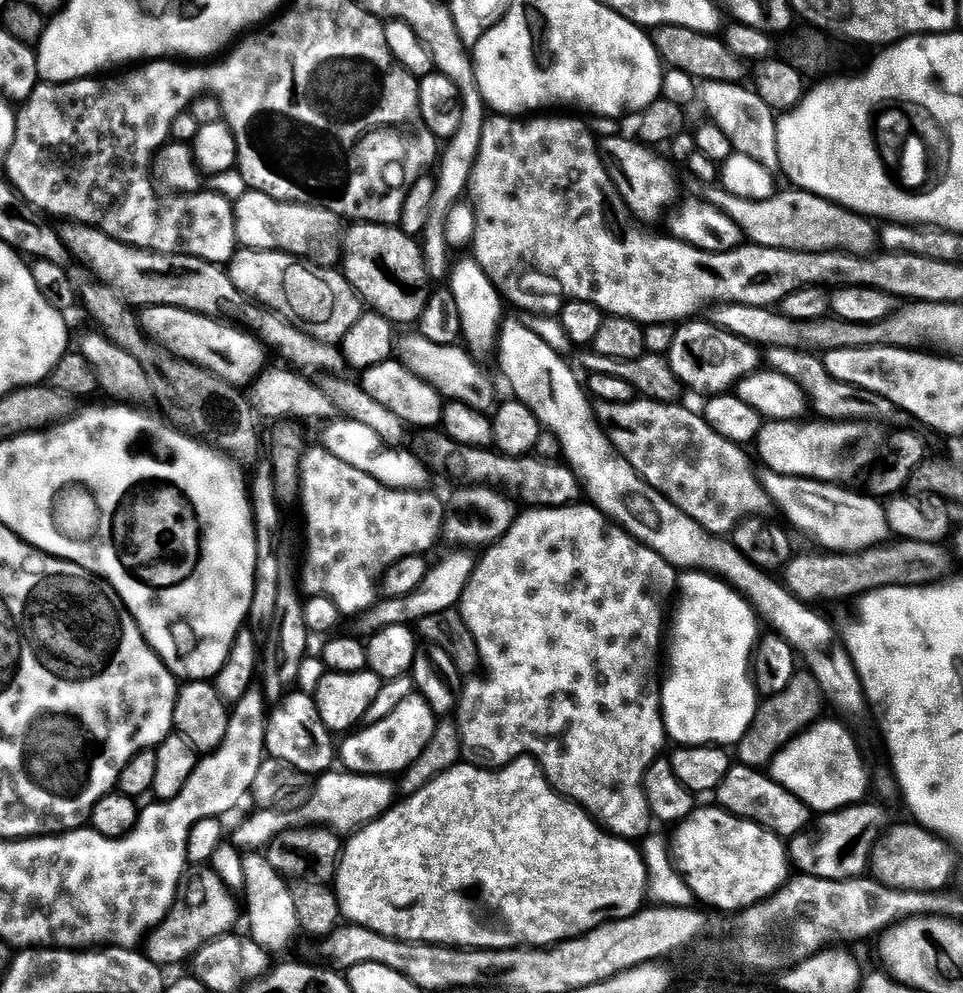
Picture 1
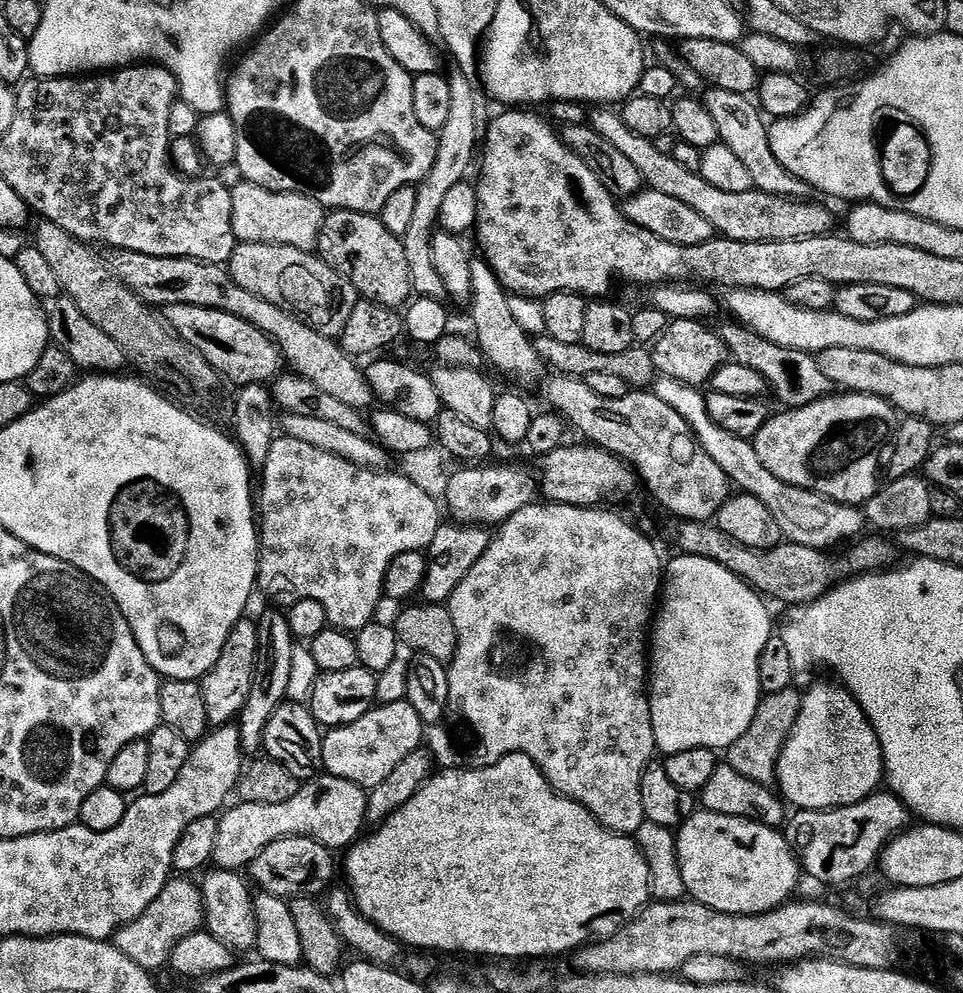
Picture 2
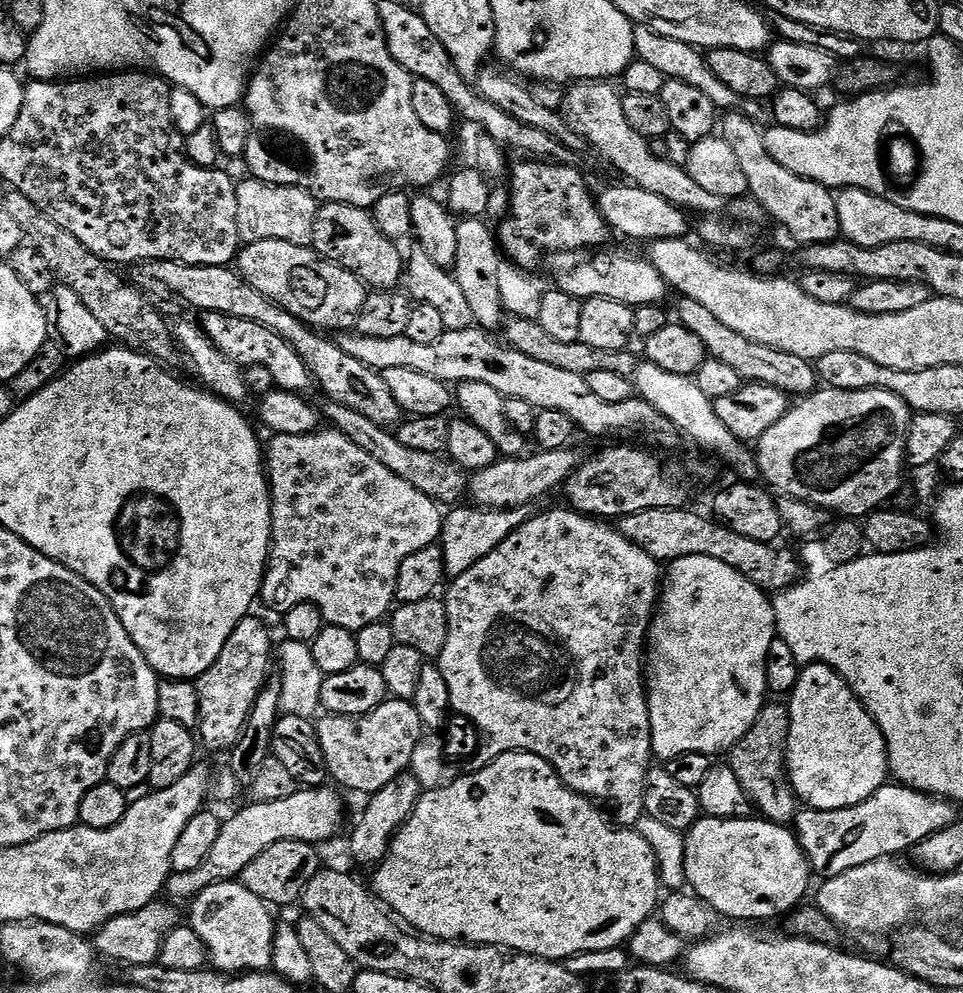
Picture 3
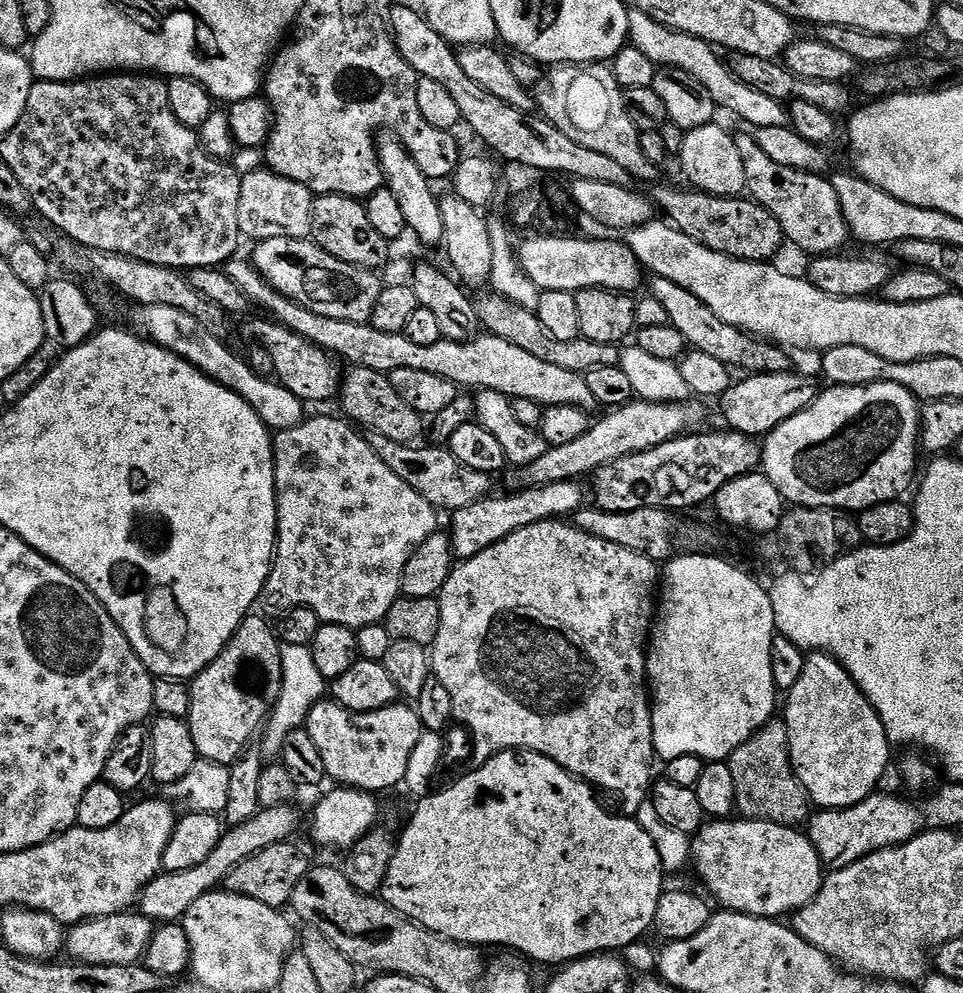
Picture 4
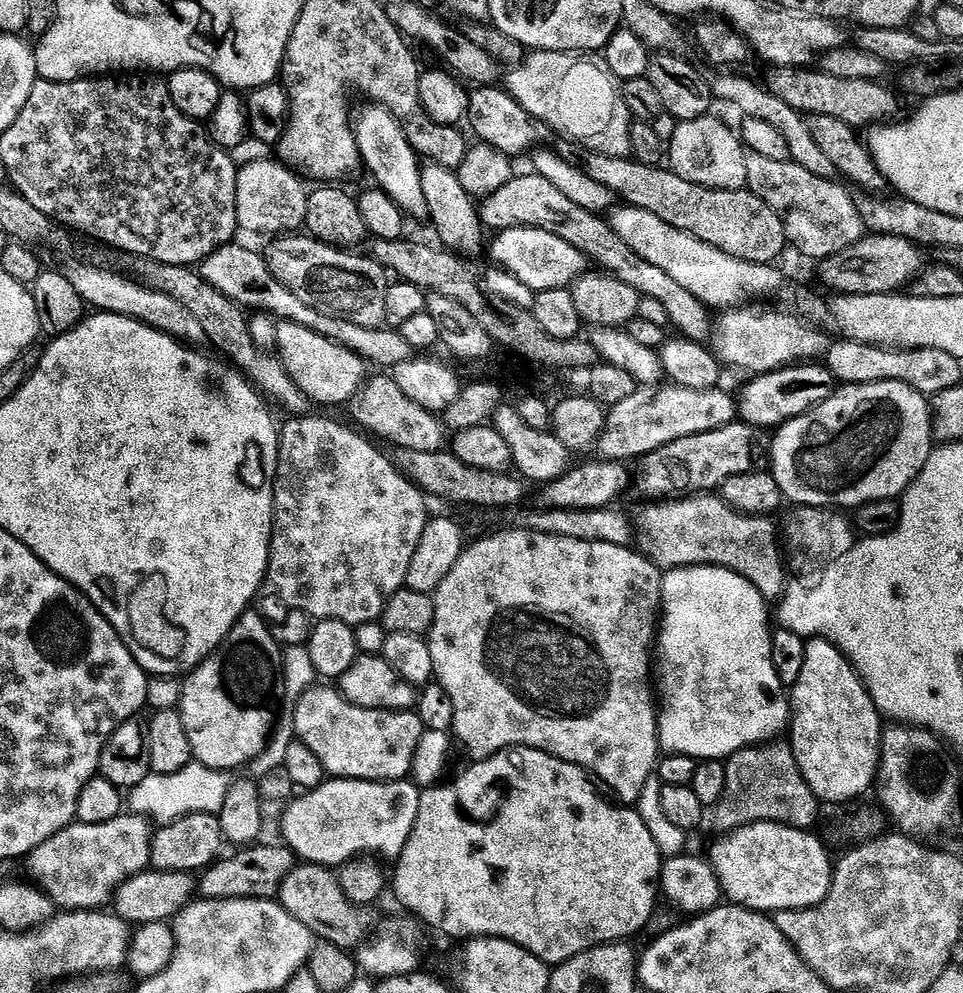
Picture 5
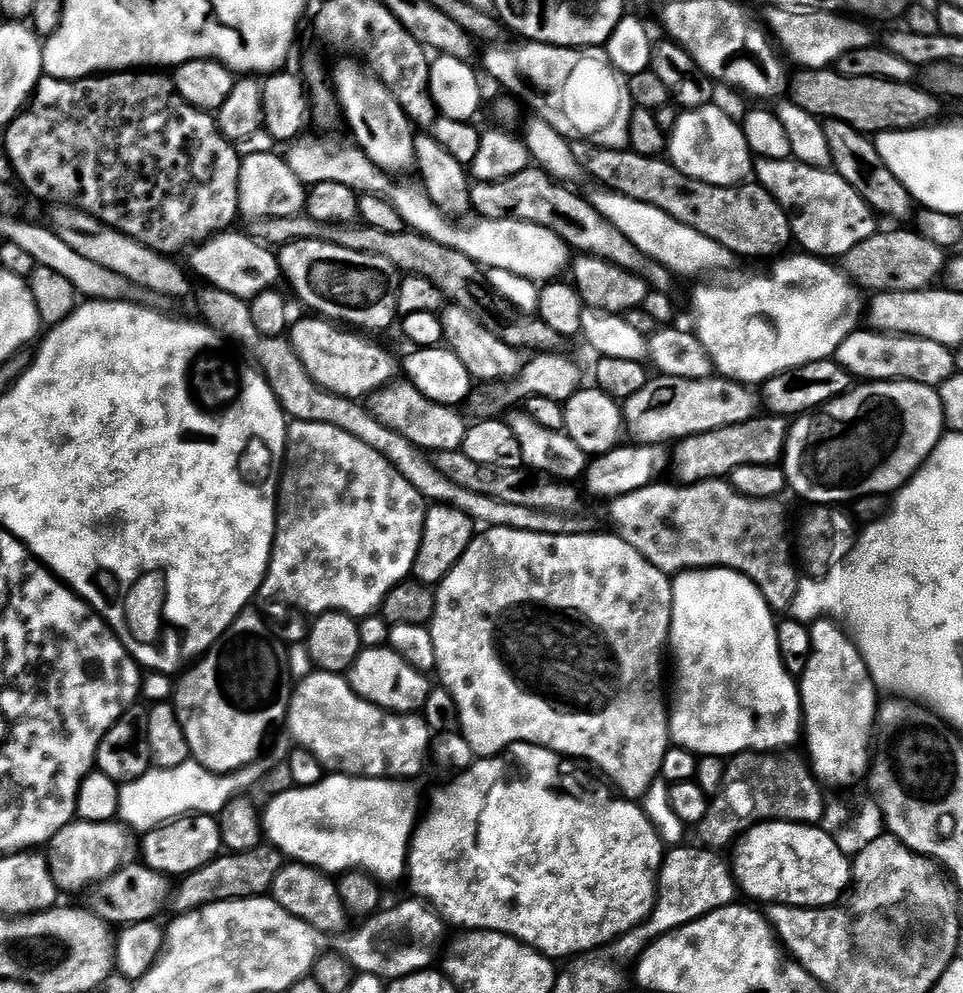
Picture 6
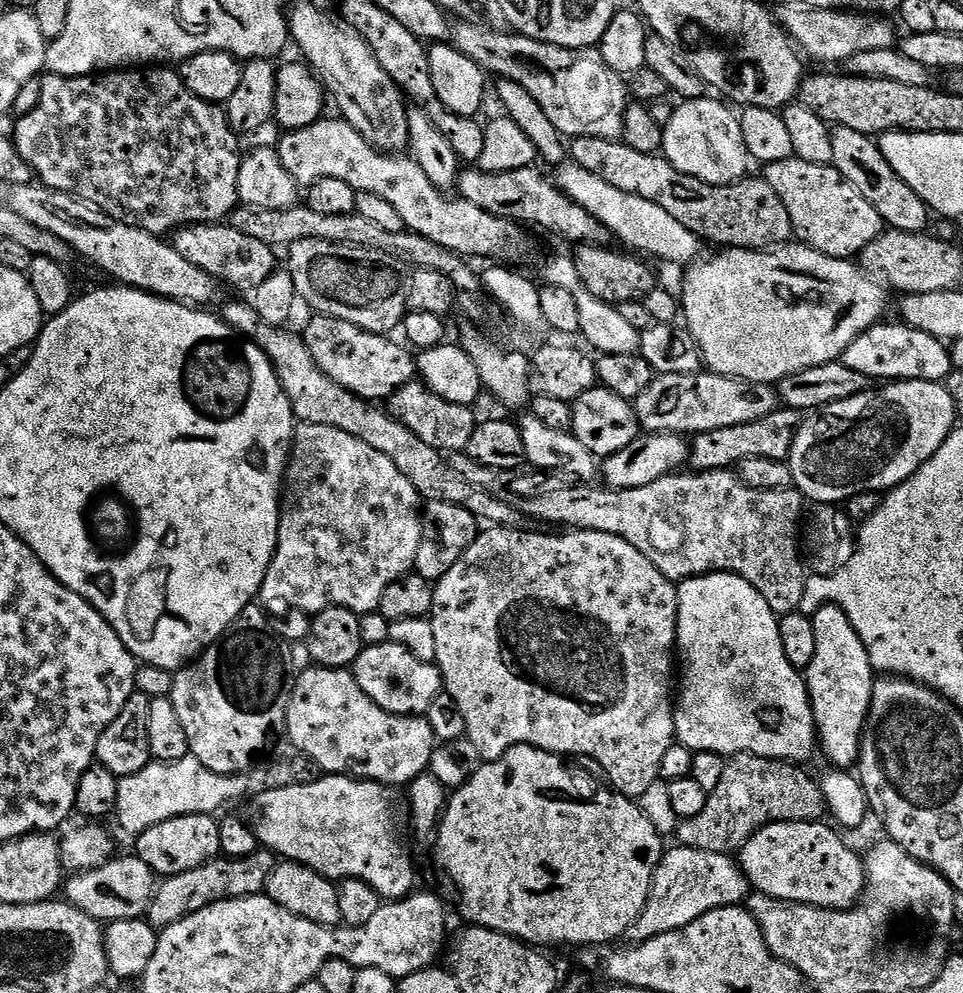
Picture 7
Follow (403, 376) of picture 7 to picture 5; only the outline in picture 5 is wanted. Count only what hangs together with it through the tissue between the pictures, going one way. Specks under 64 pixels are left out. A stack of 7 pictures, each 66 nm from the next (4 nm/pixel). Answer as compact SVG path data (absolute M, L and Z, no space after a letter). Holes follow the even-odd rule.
M281 320L277 323L275 351L284 372L313 405L347 405L366 379L366 362L362 357L346 350L346 346L338 346L338 342L330 342L330 338L322 338L322 334L314 334L314 330L306 330L306 326L298 326L294 322Z

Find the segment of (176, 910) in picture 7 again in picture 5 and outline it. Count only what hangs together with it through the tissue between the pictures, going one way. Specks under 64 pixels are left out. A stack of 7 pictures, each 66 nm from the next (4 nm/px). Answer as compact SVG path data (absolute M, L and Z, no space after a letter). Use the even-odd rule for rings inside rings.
M262 843L241 847L233 856L217 859L201 875L205 876L200 880L200 890L198 886L199 895L206 900L271 900L279 897L282 882L286 882L286 874L296 867L298 857L287 846Z

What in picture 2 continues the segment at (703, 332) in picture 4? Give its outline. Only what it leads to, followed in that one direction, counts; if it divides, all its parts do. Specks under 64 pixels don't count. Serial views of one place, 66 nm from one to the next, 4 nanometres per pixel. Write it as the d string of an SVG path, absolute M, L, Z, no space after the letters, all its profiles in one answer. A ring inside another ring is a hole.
M728 324L724 330L722 329L722 339L731 359L737 364L754 370L762 377L765 383L776 392L777 398L784 404L783 407L790 410L803 408L831 391L832 385L822 374L815 355L804 351L790 350L789 347L777 346L746 327L732 324ZM772 352L780 352L780 356L772 356Z

